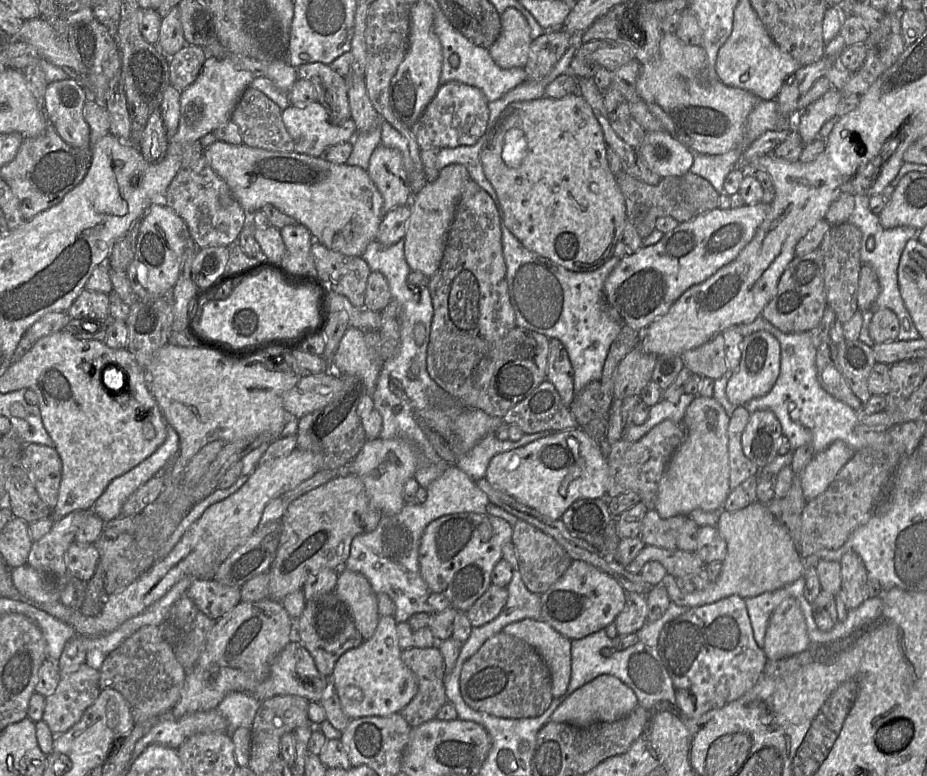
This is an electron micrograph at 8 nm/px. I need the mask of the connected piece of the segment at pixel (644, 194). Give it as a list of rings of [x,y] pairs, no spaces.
[[[624,171],[615,177],[625,199],[626,219],[642,239],[651,234],[660,217],[670,216],[684,223],[718,207],[720,193],[706,179],[690,171],[681,176],[664,177],[657,185],[646,184]]]

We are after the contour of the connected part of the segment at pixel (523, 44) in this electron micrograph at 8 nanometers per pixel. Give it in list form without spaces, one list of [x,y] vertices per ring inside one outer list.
[[[515,8],[501,15],[501,32],[488,49],[493,61],[502,69],[523,68],[528,59],[531,30],[525,17]]]

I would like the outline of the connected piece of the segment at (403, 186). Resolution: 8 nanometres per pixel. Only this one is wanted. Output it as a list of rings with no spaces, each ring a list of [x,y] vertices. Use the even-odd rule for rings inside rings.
[[[380,144],[371,154],[367,172],[383,198],[383,215],[409,205],[411,186],[398,150]]]

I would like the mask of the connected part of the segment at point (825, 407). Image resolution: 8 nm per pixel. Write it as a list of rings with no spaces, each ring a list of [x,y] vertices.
[[[761,316],[751,323],[739,325],[738,330],[743,337],[757,331],[766,331],[775,336],[780,343],[780,373],[774,386],[767,394],[753,398],[742,406],[750,414],[758,410],[772,411],[781,423],[782,434],[789,440],[791,451],[810,445],[815,455],[825,451],[834,441],[841,440],[855,453],[878,439],[879,432],[855,432],[856,411],[831,396],[820,386],[815,365],[817,348],[810,331],[783,333]]]

